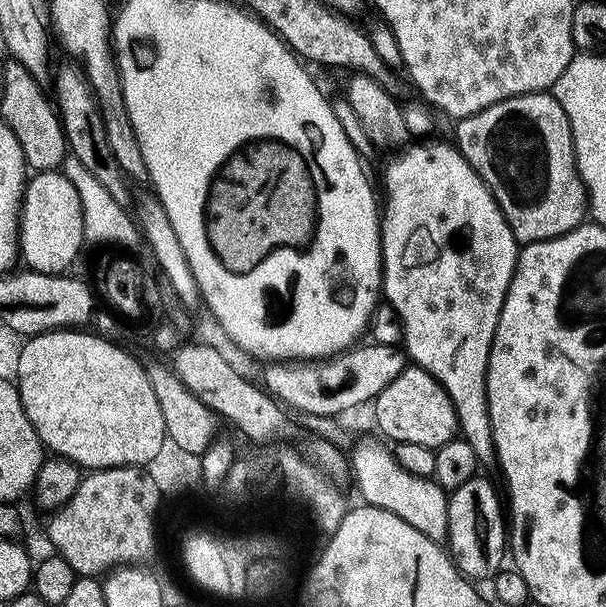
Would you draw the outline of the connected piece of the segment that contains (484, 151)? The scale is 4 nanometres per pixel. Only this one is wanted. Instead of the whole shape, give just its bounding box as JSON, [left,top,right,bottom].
[454,93,589,244]

